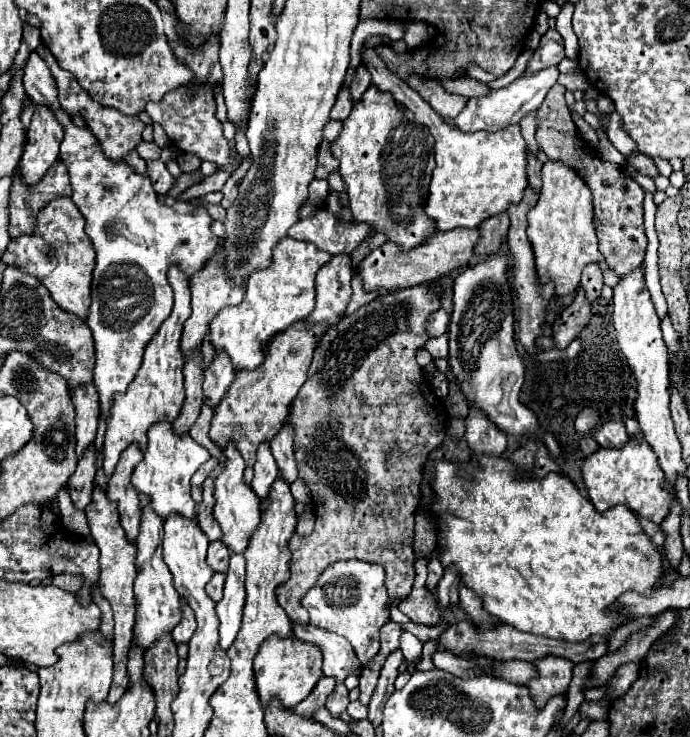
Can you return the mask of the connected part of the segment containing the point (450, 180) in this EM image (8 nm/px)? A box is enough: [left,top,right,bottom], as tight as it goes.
[365,50,527,230]

